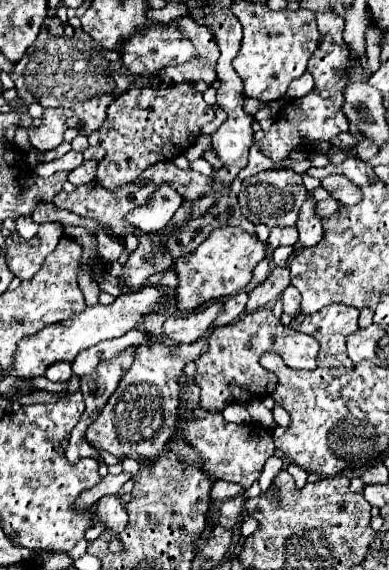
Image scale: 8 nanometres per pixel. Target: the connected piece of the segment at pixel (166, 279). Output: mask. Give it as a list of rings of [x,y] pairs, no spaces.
[[[174,266],[168,268],[168,270],[164,270],[164,272],[160,272],[160,274],[152,274],[152,276],[148,278],[148,284],[156,284],[156,286],[160,286],[160,288],[174,290],[174,288],[178,286],[178,276],[176,276]]]

